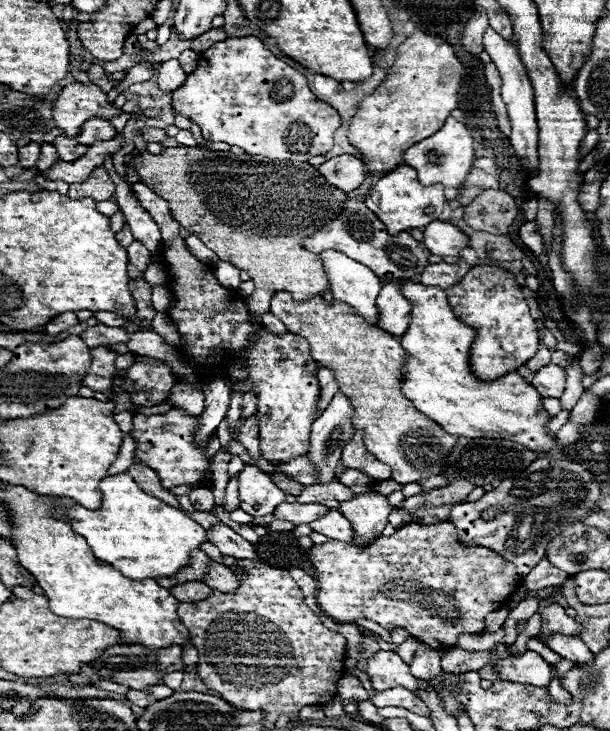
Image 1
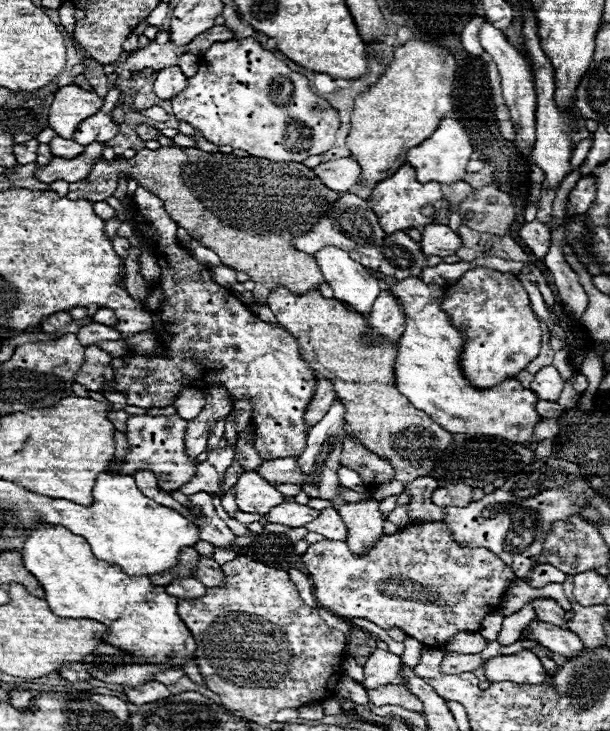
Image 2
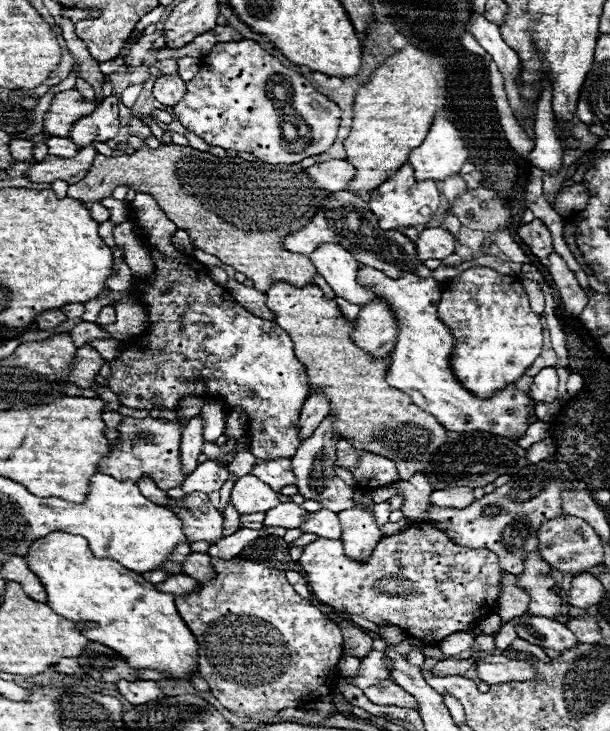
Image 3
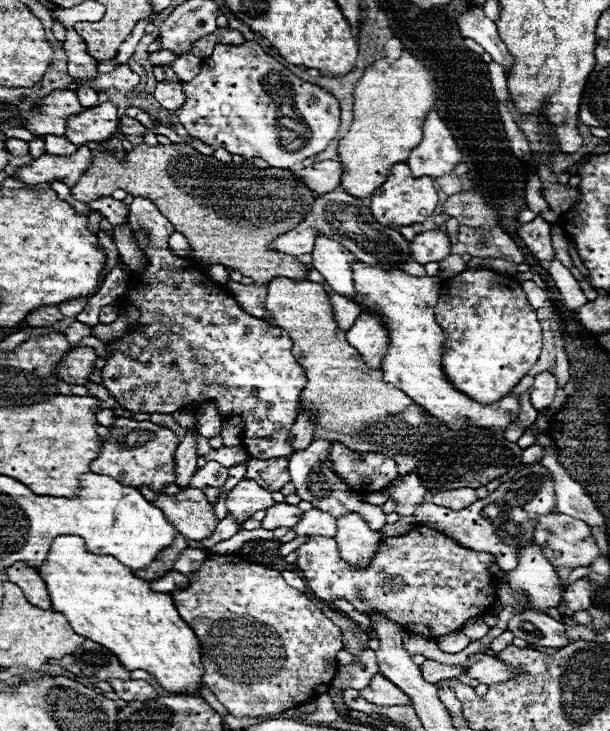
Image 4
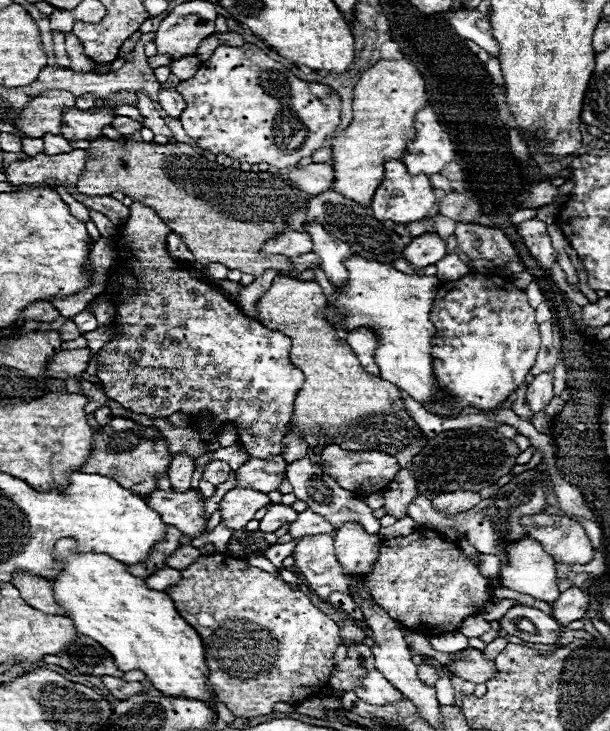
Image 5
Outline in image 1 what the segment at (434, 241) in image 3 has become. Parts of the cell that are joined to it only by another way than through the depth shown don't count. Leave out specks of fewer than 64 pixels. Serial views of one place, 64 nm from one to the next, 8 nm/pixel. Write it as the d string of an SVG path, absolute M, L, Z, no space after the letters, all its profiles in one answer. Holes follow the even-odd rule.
M440 220L426 226L422 242L432 254L440 254L440 256L458 256L462 248L470 246L468 236L460 232L458 226Z

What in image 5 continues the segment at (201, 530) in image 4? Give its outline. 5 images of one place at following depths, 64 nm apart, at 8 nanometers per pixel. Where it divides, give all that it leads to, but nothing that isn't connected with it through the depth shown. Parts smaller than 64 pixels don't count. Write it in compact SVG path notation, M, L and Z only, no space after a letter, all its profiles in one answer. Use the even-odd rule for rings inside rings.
M154 490L148 496L148 506L160 512L166 524L176 526L182 534L196 538L206 532L208 518L204 516L204 498L200 492L164 492Z

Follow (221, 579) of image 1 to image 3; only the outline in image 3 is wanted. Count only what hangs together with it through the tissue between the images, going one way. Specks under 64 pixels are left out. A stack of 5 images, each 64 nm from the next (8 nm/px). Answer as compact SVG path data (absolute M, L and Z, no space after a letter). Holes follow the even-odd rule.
M192 552L188 556L188 560L184 562L184 574L192 576L198 582L210 582L210 580L214 580L216 572L212 570L212 558L208 554Z

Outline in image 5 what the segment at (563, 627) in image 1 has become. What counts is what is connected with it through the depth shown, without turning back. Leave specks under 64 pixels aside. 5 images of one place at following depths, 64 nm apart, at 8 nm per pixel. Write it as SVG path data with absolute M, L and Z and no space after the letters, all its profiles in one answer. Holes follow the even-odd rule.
M522 538L518 542L512 542L506 546L506 556L508 556L508 564L500 564L500 580L506 588L510 590L516 590L516 592L522 592L522 594L528 594L528 596L534 596L536 600L542 600L542 602L548 602L552 604L560 592L558 592L558 578L554 576L554 560L552 556L548 556L542 546L532 540L532 538Z

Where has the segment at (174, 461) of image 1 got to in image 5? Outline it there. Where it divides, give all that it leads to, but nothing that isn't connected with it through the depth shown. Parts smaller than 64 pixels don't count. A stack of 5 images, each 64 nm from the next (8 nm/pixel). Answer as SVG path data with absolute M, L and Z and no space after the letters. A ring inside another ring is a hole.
M112 418L110 424L96 432L92 454L84 464L82 472L110 476L120 486L130 488L136 494L150 494L156 490L158 476L168 474L170 460L172 456L168 454L168 442L158 428L142 426L128 418Z

